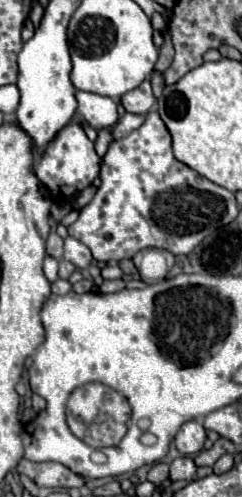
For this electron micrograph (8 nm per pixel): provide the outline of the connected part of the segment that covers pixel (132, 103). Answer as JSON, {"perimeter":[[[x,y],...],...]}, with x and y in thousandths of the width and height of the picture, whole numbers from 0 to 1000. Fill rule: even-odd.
{"perimeter":[[[599,159],[566,179],[517,187],[500,195],[500,207],[517,215],[517,223],[533,227],[566,227],[566,231],[607,231],[616,219],[640,211],[640,191],[632,191],[632,179],[624,179],[624,163]]]}

